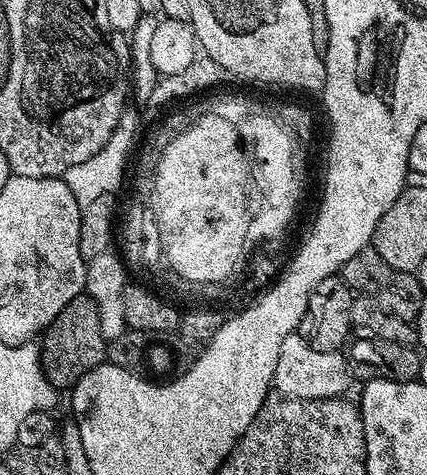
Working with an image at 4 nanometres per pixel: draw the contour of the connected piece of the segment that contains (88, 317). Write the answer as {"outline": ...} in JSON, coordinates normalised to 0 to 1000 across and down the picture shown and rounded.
{"outline":[[[183,619],[91,712],[98,783],[131,817],[169,815],[206,779],[239,768],[251,754],[251,722],[232,691],[232,657],[206,619]]]}

